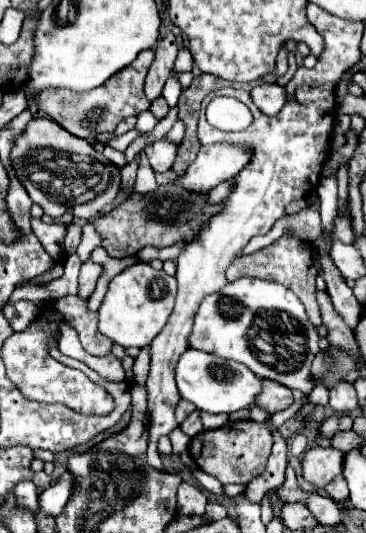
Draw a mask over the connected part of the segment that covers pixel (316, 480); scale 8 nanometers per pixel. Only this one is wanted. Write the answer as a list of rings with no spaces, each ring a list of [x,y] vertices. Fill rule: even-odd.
[[[311,447],[305,451],[301,469],[303,469],[303,479],[319,489],[329,485],[343,467],[343,453],[333,449],[333,447]]]

